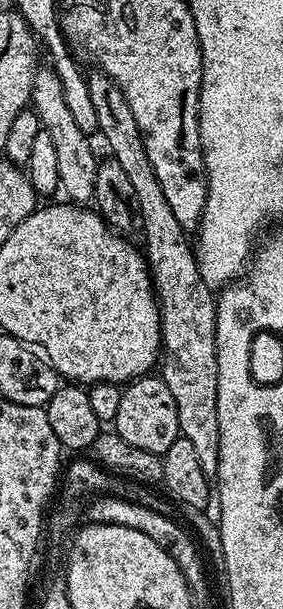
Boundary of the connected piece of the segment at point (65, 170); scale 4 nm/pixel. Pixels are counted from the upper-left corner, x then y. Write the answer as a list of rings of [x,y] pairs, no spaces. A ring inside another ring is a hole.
[[[49,65],[38,66],[35,73],[35,85],[33,86],[32,110],[36,111],[43,130],[51,133],[51,142],[55,144],[59,168],[60,190],[65,191],[64,198],[70,203],[89,205],[93,203],[95,193],[95,173],[99,162],[99,155],[93,152],[90,136],[85,135],[75,125],[74,116],[67,106],[63,93],[63,85],[59,77]]]

